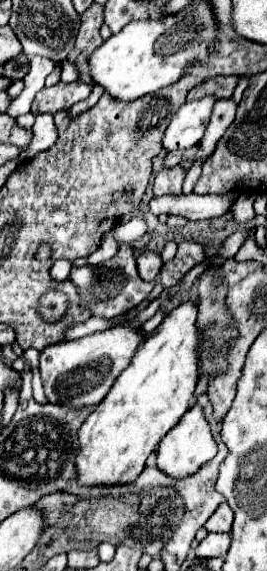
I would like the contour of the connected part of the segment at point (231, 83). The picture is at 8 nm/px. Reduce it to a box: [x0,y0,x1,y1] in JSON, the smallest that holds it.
[186,75,238,101]

